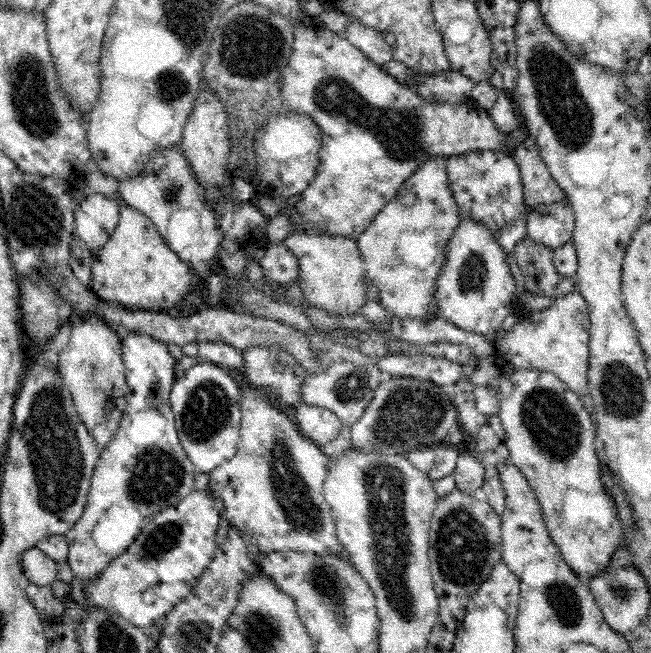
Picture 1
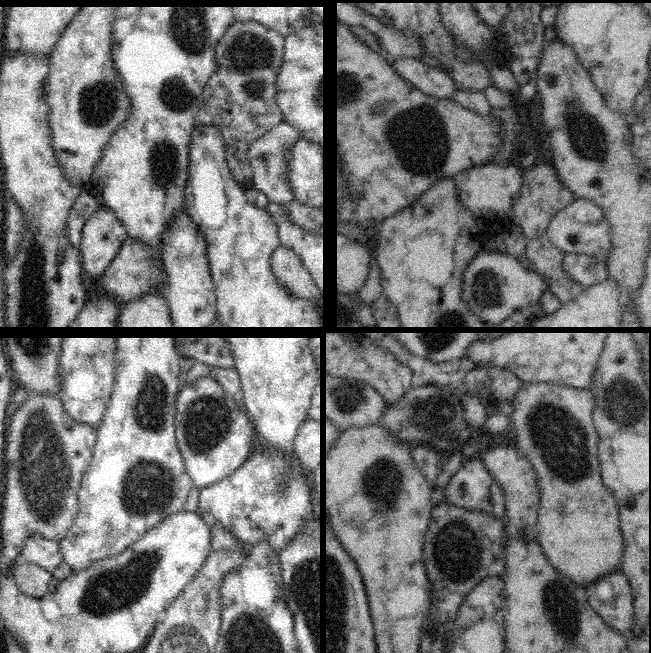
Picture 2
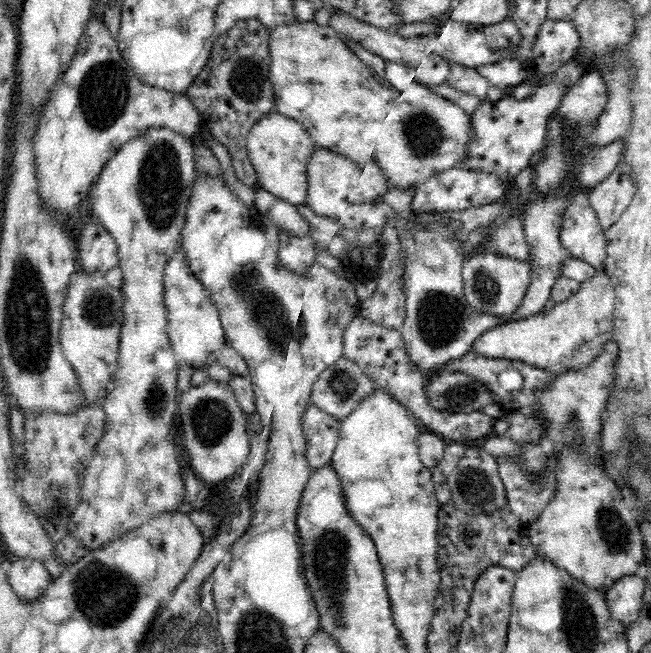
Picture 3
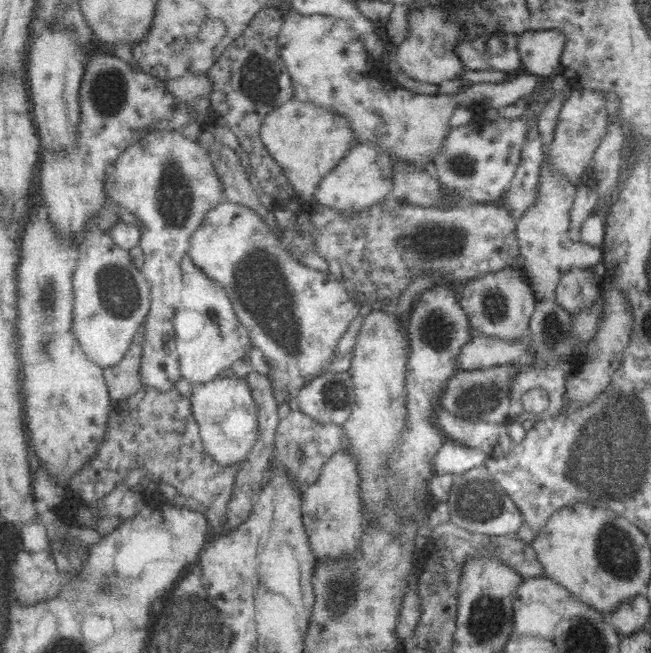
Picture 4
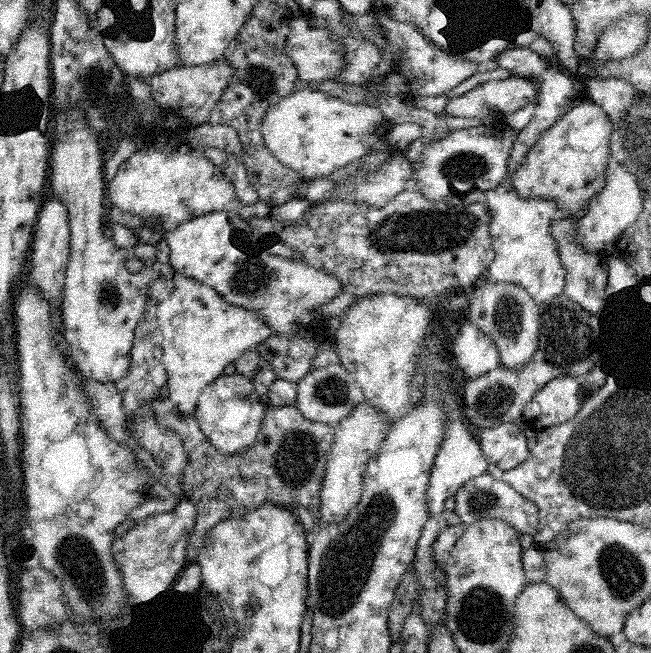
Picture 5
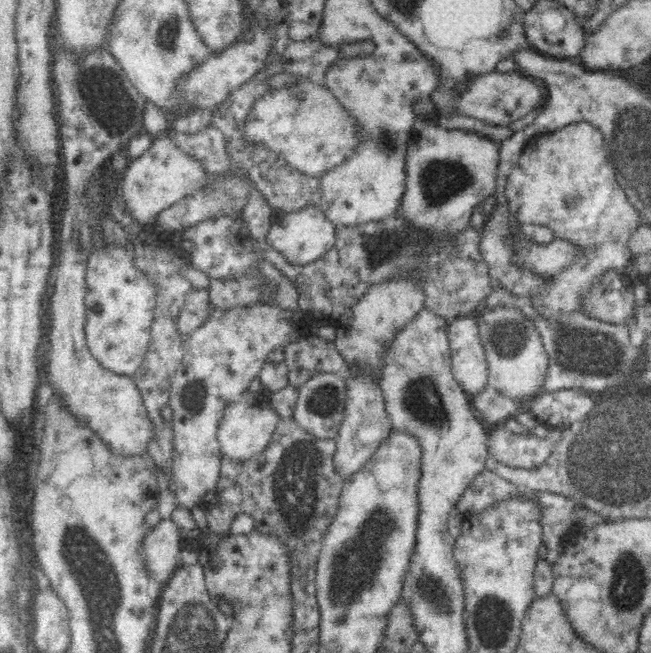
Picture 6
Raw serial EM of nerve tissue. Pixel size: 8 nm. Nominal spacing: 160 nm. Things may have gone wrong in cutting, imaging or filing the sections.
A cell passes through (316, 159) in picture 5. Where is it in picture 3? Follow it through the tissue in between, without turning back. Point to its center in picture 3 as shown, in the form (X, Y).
(279, 146)

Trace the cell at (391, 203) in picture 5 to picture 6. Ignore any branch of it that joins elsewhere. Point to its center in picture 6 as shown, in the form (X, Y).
(456, 280)

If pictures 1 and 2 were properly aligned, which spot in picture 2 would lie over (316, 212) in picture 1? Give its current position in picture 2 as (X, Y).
(310, 221)

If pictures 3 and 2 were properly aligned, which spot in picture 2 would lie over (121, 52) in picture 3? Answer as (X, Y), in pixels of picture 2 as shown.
(120, 60)

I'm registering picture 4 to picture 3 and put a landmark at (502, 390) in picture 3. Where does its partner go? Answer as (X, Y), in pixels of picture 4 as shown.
(501, 396)

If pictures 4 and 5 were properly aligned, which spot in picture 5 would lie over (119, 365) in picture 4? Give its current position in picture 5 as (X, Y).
(111, 371)

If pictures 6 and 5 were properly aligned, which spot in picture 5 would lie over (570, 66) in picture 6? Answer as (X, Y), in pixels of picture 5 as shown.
(574, 64)

